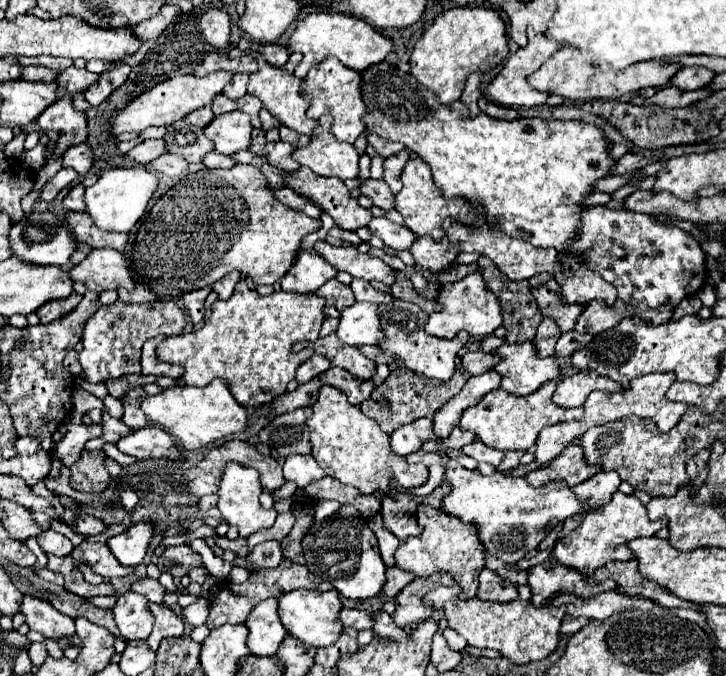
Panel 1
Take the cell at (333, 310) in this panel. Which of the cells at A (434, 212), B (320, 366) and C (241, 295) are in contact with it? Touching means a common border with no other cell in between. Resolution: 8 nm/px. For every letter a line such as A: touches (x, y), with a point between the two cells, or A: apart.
A: apart
B: apart
C: touches (324, 303)

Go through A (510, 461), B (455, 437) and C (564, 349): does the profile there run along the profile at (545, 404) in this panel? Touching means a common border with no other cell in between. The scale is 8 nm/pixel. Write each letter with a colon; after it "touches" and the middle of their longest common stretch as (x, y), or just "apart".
A: touches (514, 450)
B: touches (467, 431)
C: apart

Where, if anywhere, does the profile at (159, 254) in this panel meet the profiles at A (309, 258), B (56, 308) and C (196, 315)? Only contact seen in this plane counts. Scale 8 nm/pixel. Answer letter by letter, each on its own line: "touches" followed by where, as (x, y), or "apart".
A: touches (291, 264)
B: apart
C: touches (194, 289)

